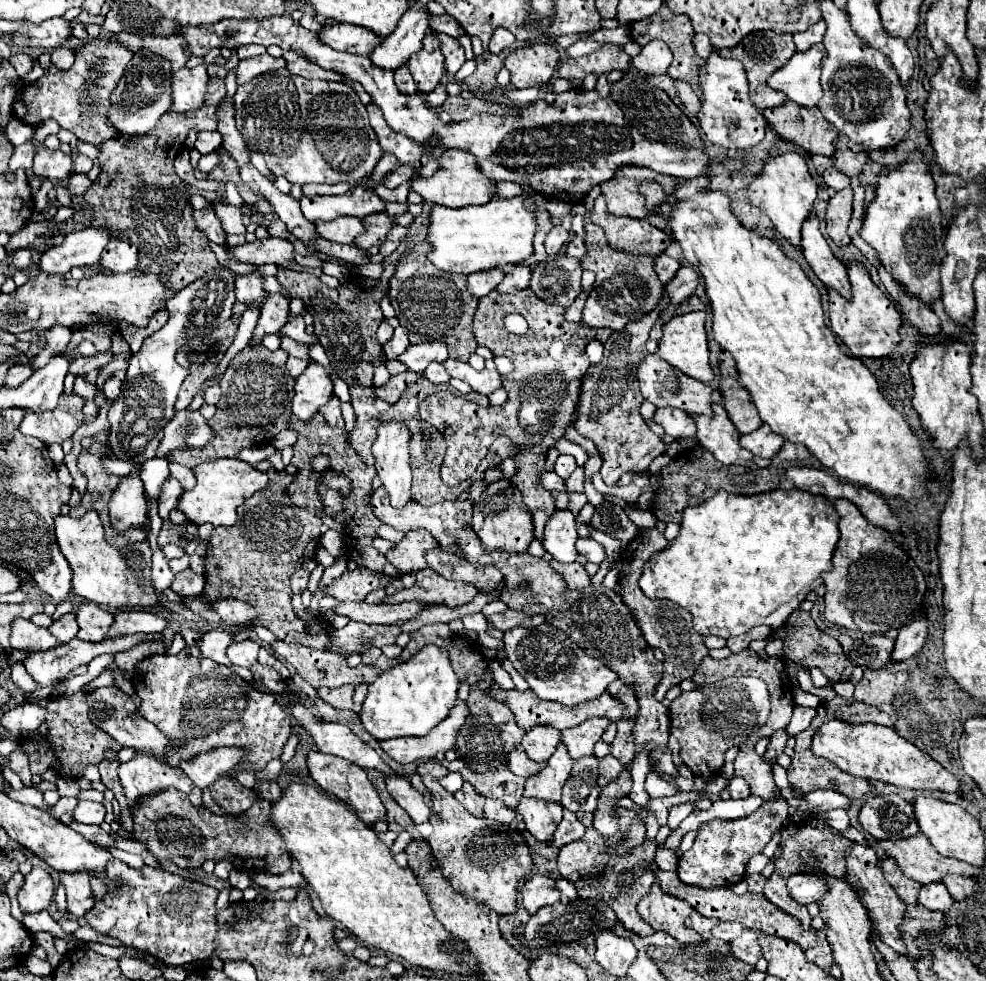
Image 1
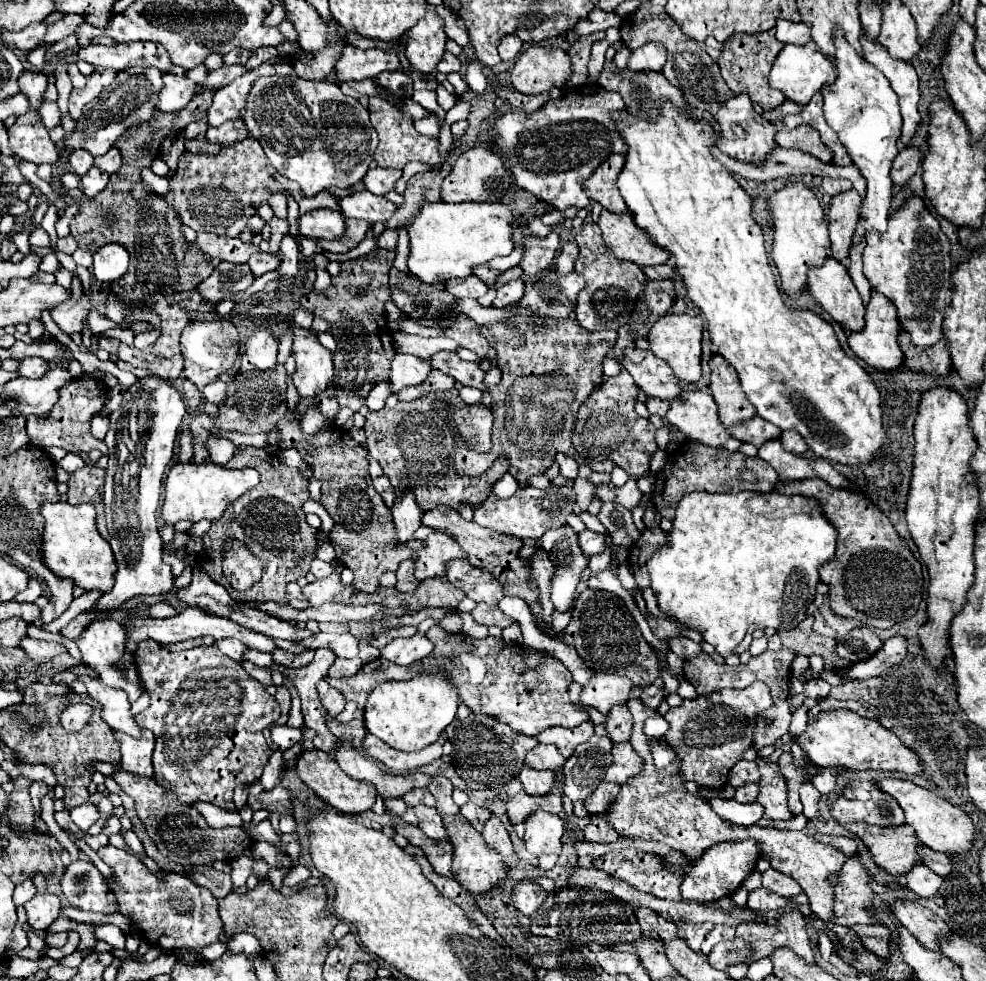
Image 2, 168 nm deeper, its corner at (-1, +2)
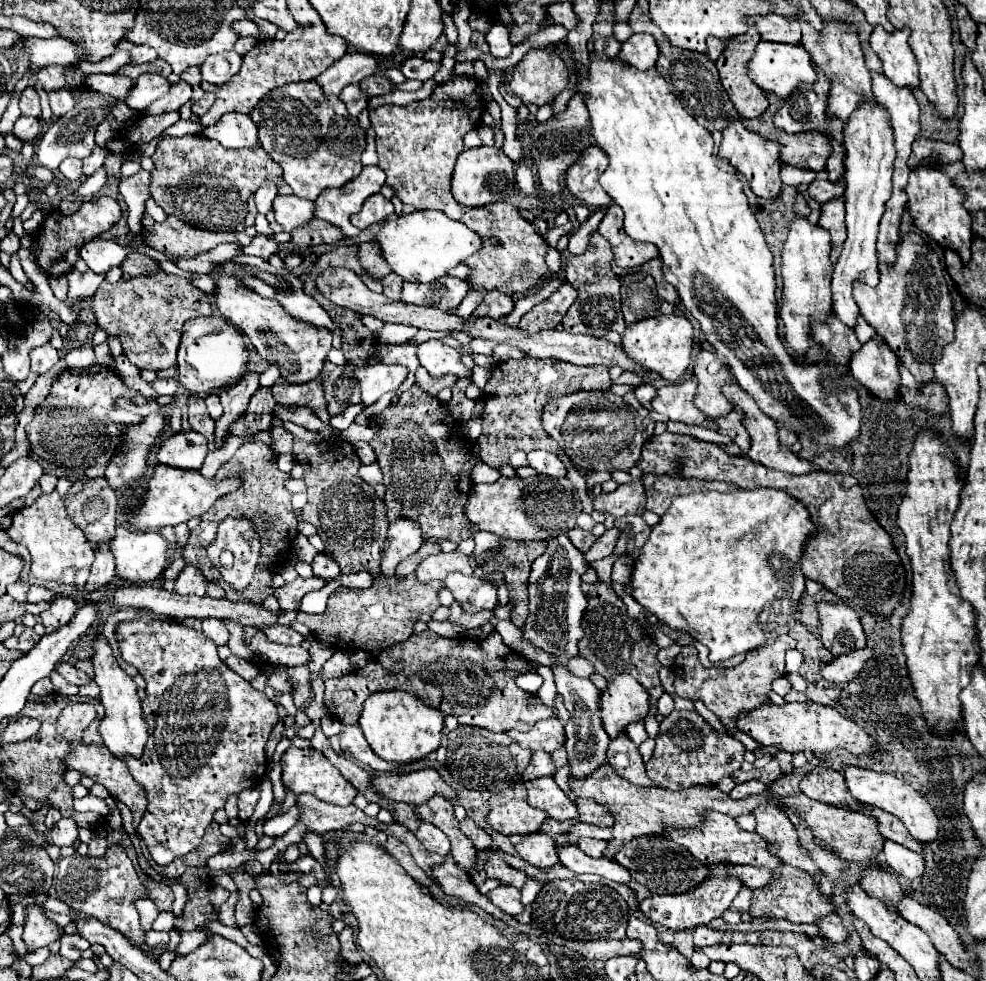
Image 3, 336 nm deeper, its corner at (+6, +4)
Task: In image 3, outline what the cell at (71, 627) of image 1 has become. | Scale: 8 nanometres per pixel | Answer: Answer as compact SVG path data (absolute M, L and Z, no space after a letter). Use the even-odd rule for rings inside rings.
M99 545L99 551L95 553L95 563L91 567L91 577L85 585L85 595L93 593L101 587L107 587L115 579L115 561L109 553L109 545Z

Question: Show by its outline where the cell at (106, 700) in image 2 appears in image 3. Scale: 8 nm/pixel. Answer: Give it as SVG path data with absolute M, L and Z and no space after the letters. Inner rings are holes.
M59 663L57 667L57 673L61 673L65 677L65 681L69 681L71 685L89 685L91 683L91 677L87 677L83 671L75 669L71 663Z

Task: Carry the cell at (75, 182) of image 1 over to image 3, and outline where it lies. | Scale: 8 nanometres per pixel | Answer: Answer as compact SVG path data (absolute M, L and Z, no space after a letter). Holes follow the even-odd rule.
M95 147L95 149L93 149L93 153L91 153L87 159L83 159L83 175L91 177L97 169L101 169L101 167L103 167L105 157L107 157L107 151L105 151L105 149Z

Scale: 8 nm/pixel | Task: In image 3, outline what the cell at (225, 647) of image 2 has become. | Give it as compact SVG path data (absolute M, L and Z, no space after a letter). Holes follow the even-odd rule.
M205 619L203 621L203 635L209 637L211 641L215 641L215 645L227 645L227 639L229 639L229 631L227 627L223 625L223 621L219 619Z

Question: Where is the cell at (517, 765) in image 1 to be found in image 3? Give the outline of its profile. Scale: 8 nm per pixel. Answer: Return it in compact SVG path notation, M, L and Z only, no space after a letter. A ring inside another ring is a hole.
M537 777L531 781L523 781L527 789L527 803L539 807L549 813L553 819L577 819L577 807L569 801L569 797L557 787L553 777Z

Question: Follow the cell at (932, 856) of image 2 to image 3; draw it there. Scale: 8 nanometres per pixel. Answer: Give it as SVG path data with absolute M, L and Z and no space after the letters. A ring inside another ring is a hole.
M881 809L867 811L865 815L871 815L871 817L877 819L879 829L881 829L881 833L883 833L887 839L891 839L891 841L895 841L895 843L901 843L901 845L905 845L907 849L911 849L911 851L915 851L915 853L919 853L919 855L925 853L925 851L923 851L923 843L915 841L915 839L907 833L907 829L901 825L901 821L899 821L897 817L891 817L889 813L885 813L885 811L881 811Z

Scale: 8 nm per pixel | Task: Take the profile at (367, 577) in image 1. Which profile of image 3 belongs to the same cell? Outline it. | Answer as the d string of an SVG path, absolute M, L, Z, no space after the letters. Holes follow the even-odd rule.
M297 577L293 583L287 583L279 589L275 589L275 597L279 599L279 605L283 611L299 611L299 605L301 605L301 597L305 593L311 593L311 591L319 591L325 587L325 581L319 579L319 577L309 577L309 579L301 579Z

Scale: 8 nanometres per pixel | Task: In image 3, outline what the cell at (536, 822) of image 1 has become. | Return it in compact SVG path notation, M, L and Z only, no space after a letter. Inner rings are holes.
M535 831L535 833L521 835L519 845L515 845L517 855L521 859L529 861L531 865L537 865L537 867L557 865L559 857L557 857L555 849L557 849L557 843L555 843L553 835L549 835L545 831Z

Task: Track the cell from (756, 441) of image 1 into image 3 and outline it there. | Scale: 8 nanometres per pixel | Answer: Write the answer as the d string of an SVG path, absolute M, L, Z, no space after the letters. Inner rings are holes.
M731 411L729 415L719 417L719 419L717 419L717 425L719 425L719 429L721 429L723 433L727 433L727 435L733 439L735 445L739 445L739 449L741 449L743 453L747 453L747 449L751 447L751 443L749 443L751 437L749 437L749 433L747 433L747 429L745 429L745 425L743 425L743 413Z

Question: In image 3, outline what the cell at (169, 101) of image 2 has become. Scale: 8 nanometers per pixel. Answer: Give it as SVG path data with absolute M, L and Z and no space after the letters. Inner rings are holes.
M143 73L135 81L135 89L131 91L131 95L127 97L125 103L135 111L145 111L155 99L163 97L169 89L171 89L169 79L155 75L155 73Z

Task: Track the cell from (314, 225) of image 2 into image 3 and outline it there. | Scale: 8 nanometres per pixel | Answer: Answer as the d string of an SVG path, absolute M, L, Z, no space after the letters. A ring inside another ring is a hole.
M295 195L275 197L273 209L275 209L277 223L287 233L293 233L295 229L305 227L315 217L315 203L307 199L299 199Z

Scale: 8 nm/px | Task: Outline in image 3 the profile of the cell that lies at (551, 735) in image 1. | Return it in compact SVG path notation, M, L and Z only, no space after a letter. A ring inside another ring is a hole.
M535 751L527 769L523 771L523 779L537 779L537 777L543 777L543 775L553 775L555 773L555 765L553 765L553 759L549 753L543 753L543 751Z

